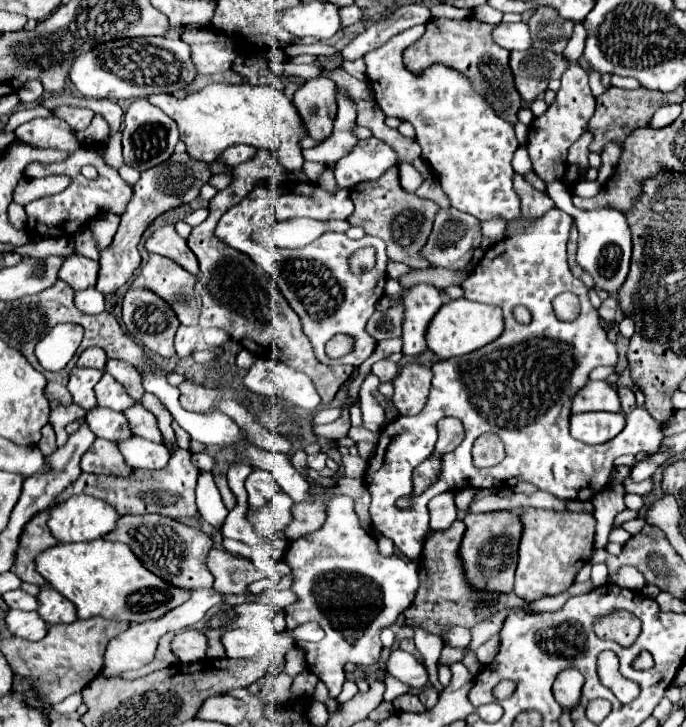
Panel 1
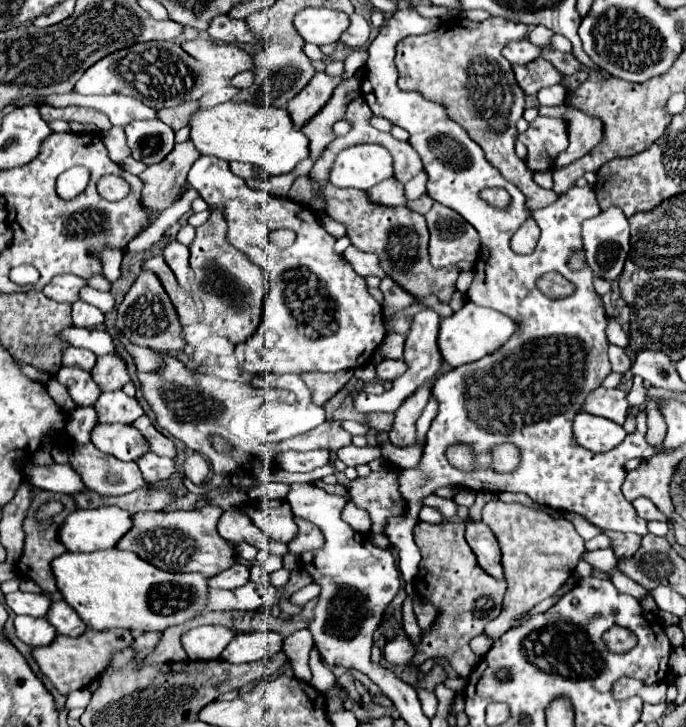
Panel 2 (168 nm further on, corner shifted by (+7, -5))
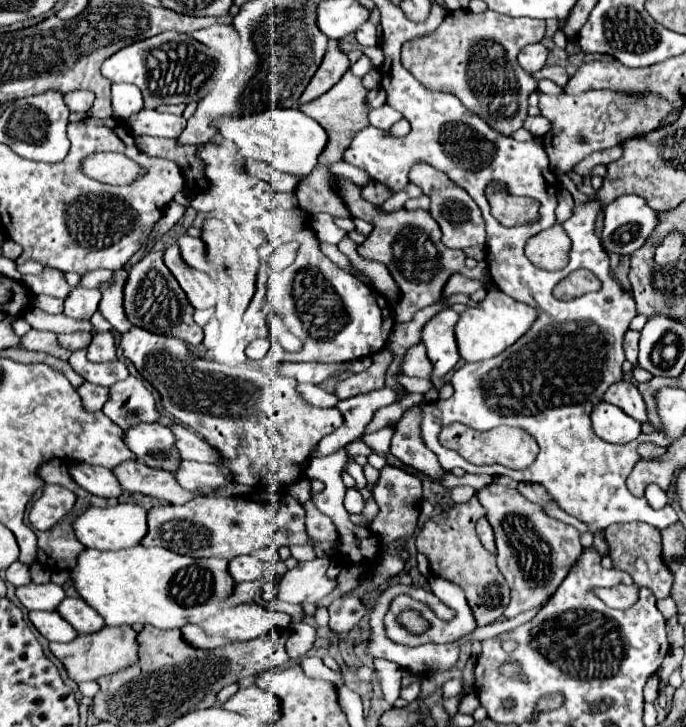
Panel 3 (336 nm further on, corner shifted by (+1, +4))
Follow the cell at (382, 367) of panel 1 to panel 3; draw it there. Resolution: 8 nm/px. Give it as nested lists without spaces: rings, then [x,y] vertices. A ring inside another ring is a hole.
[[[417,344],[411,350],[407,350],[405,360],[403,360],[403,374],[417,376],[417,378],[431,378],[431,372],[433,372],[431,360],[423,344]]]

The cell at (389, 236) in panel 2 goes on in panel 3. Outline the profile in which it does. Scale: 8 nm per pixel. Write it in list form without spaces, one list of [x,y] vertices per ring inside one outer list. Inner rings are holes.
[[[339,178],[339,186],[343,186],[343,196],[347,198],[347,206],[355,218],[363,218],[373,224],[373,232],[367,236],[367,240],[357,248],[357,252],[367,258],[375,260],[387,266],[391,272],[393,280],[397,282],[399,290],[403,292],[401,302],[393,308],[393,318],[395,322],[407,322],[413,318],[415,310],[429,306],[431,302],[439,300],[439,294],[443,292],[443,282],[455,270],[463,270],[467,278],[485,280],[489,284],[491,281],[487,263],[482,262],[482,272],[479,270],[469,270],[465,266],[465,252],[463,250],[451,250],[441,242],[441,230],[439,224],[431,218],[427,210],[397,210],[391,214],[385,214],[377,210],[377,206],[369,204],[367,200],[361,198],[361,188],[355,186],[347,178]]]

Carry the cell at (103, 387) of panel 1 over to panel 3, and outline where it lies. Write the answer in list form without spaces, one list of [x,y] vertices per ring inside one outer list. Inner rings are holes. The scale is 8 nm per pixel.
[[[135,376],[111,386],[103,412],[123,430],[129,430],[139,422],[157,422],[161,418],[153,392]]]

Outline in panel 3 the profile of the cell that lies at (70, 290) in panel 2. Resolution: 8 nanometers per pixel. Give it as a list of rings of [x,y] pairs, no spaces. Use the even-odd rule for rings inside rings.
[[[45,268],[41,274],[37,276],[23,276],[21,282],[25,286],[29,286],[31,292],[41,292],[47,296],[55,296],[55,298],[67,298],[67,294],[71,292],[71,286],[67,284],[67,280],[63,278],[63,274],[55,268]]]

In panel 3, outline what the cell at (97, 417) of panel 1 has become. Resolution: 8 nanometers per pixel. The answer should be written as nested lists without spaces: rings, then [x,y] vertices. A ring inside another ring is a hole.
[[[155,422],[155,424],[139,424],[131,426],[129,432],[125,432],[127,446],[137,454],[139,462],[165,470],[165,472],[177,472],[181,464],[179,450],[175,448],[175,434],[171,428]]]

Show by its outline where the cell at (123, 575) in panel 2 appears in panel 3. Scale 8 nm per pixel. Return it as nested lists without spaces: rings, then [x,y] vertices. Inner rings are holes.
[[[145,546],[119,552],[87,548],[79,554],[71,578],[79,596],[105,618],[107,626],[151,624],[163,630],[201,624],[221,610],[233,588],[231,576],[227,588],[227,560],[223,558],[189,558],[165,548]]]

